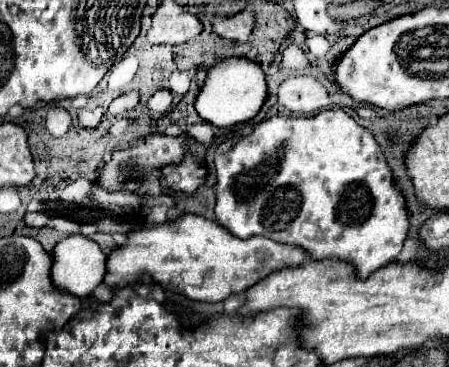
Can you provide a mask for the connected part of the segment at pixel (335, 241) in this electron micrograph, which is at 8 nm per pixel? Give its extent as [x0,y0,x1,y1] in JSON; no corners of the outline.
[215,109,409,279]

